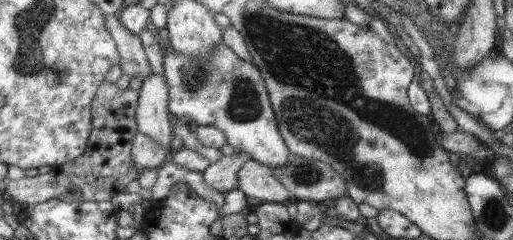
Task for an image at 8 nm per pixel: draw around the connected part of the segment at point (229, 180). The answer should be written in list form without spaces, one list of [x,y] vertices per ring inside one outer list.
[[[236,150],[232,155],[222,155],[218,162],[209,164],[202,172],[201,178],[207,186],[223,194],[237,189],[236,171],[250,156],[242,150]]]

